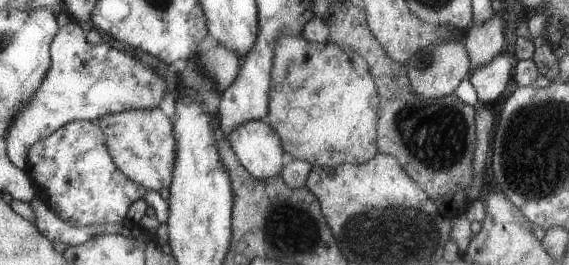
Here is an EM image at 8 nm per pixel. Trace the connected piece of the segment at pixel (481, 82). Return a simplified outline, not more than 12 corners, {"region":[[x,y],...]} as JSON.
{"region":[[512,57],[495,59],[467,74],[478,105],[490,106],[505,90]]}

